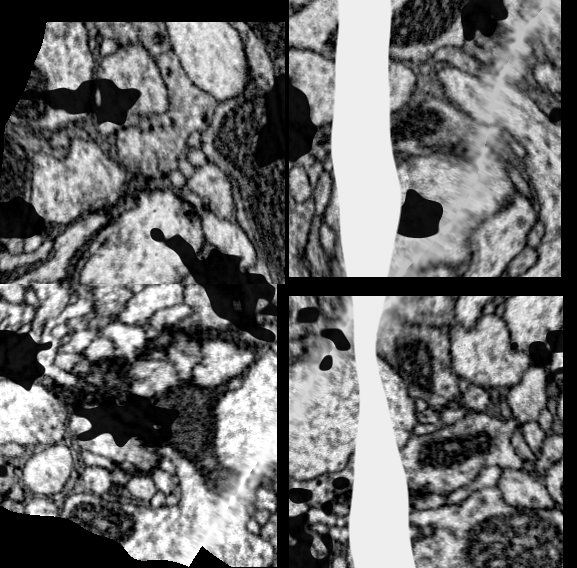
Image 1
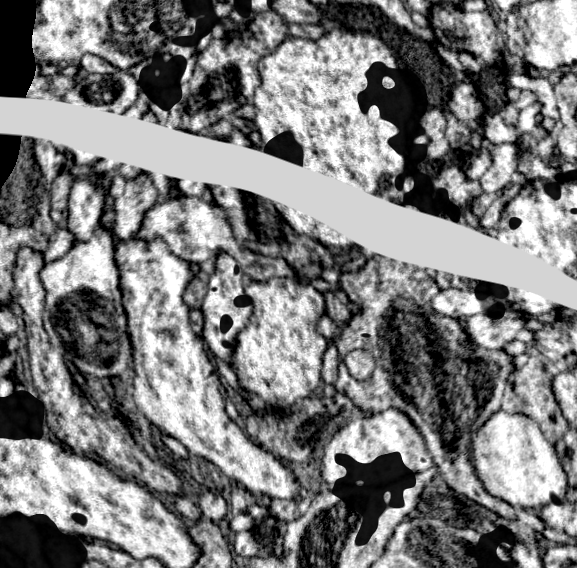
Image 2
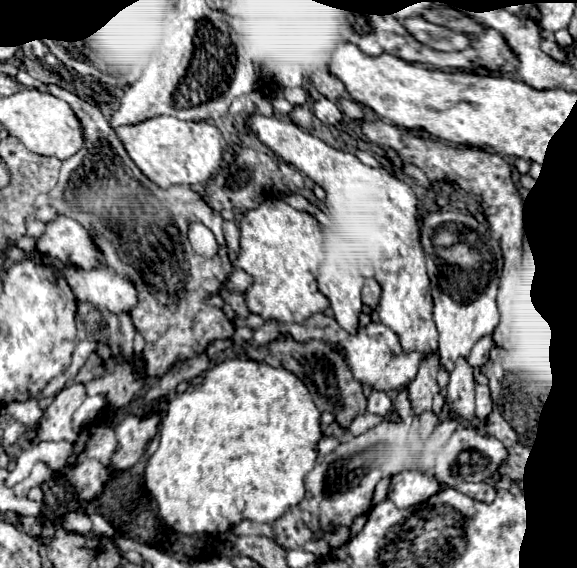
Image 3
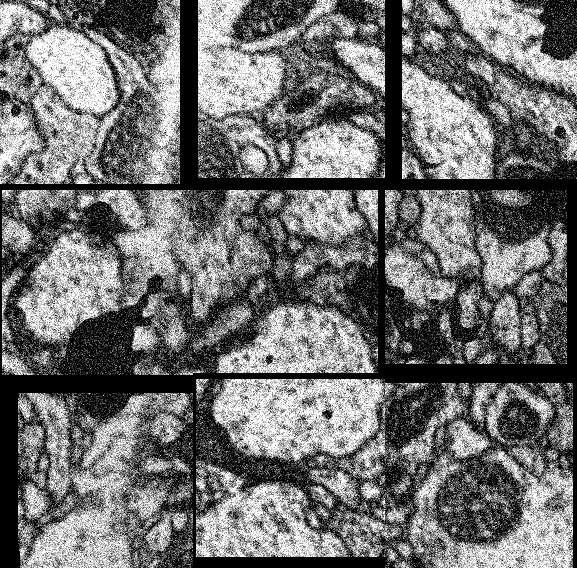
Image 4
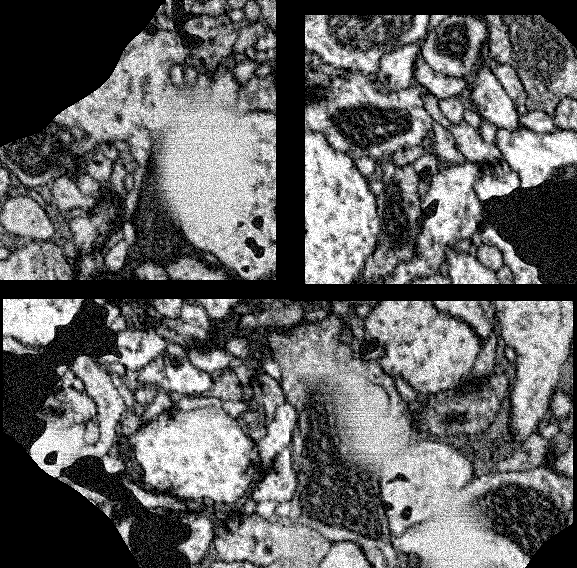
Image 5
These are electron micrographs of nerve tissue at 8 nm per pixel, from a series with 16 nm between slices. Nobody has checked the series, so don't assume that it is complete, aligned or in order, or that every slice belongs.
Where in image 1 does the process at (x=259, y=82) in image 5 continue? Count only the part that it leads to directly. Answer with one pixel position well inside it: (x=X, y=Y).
(x=438, y=462)

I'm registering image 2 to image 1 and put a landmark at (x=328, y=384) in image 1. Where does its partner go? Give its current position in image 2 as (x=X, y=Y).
(x=331, y=160)

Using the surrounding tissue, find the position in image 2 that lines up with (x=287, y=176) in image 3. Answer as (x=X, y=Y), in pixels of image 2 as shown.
(x=263, y=432)

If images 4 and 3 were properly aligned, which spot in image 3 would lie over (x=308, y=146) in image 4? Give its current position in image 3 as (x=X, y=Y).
(x=252, y=230)

